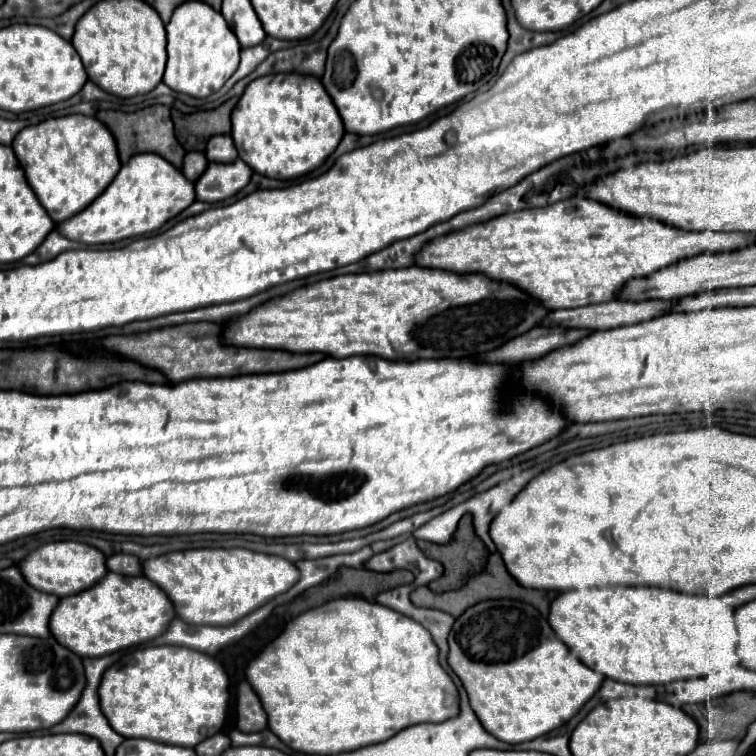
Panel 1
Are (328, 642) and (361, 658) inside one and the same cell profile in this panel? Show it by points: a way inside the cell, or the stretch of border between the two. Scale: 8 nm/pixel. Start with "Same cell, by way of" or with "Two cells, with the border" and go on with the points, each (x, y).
Same cell, by way of (345, 644)

